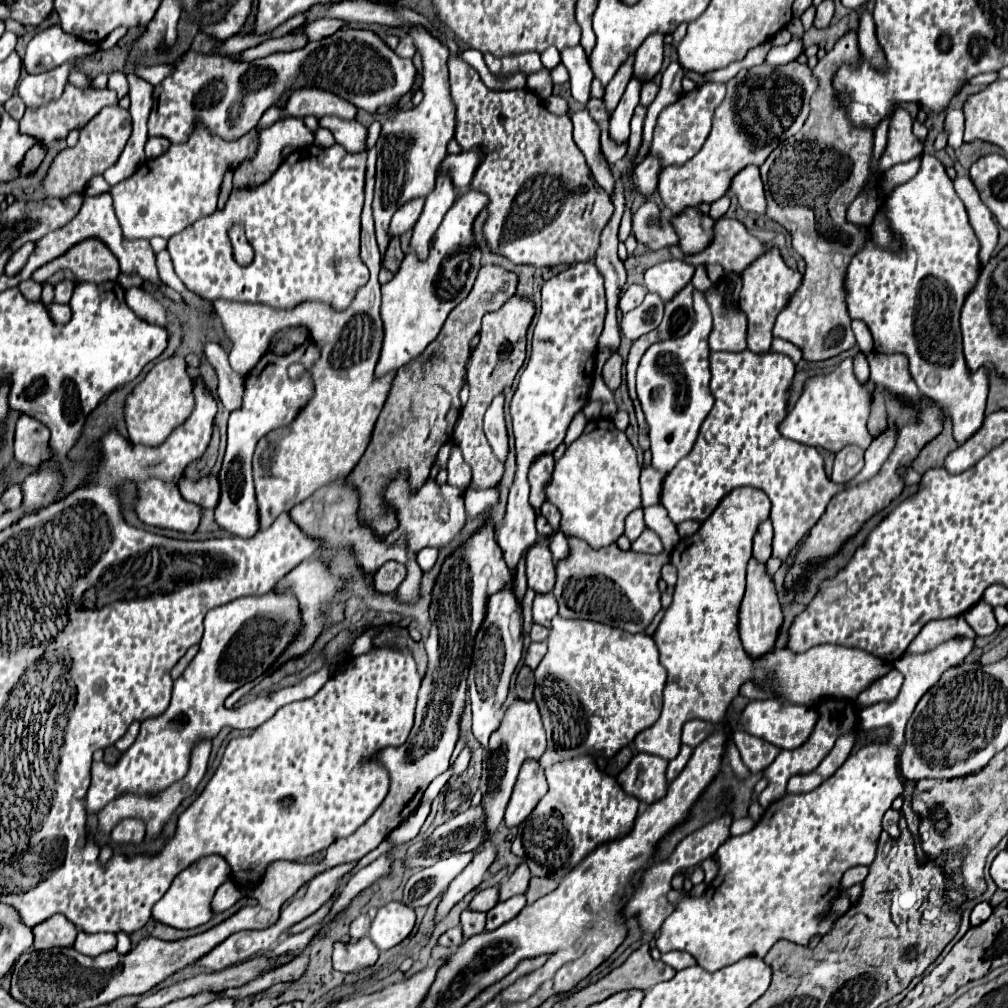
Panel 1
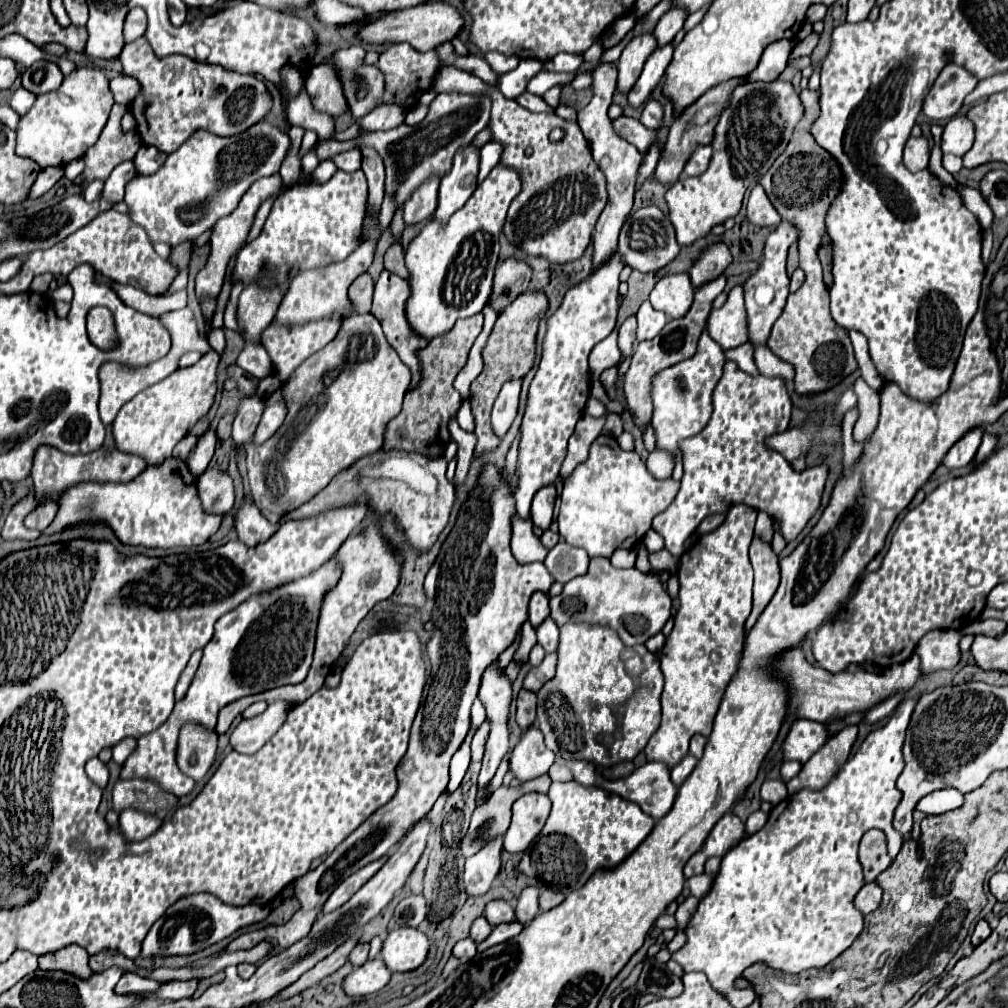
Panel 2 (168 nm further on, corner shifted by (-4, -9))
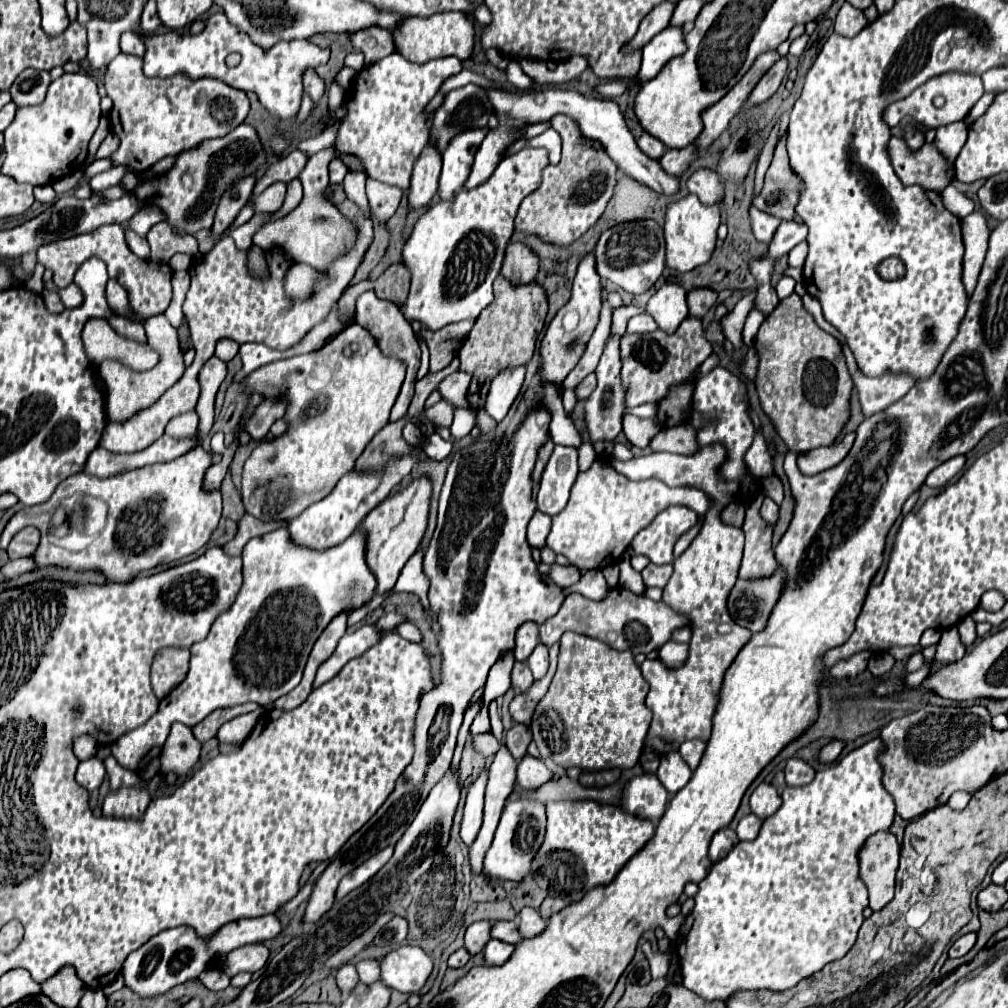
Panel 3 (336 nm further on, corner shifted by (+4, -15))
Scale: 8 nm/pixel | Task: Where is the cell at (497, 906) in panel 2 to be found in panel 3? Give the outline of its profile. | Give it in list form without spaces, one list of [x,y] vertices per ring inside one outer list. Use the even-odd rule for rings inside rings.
[[[496,921],[492,925],[492,933],[490,933],[494,939],[500,939],[500,941],[506,941],[506,943],[512,943],[516,945],[522,937],[518,933],[518,927],[516,927],[516,921]]]

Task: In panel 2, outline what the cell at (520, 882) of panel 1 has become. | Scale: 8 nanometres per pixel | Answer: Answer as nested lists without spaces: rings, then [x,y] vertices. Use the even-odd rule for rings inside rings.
[[[526,887],[518,897],[516,919],[526,927],[538,915],[538,887]]]

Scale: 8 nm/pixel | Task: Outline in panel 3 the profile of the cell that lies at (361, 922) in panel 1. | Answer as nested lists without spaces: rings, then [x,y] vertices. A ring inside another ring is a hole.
[[[346,963],[346,965],[342,965],[338,969],[336,983],[338,983],[342,995],[348,995],[352,991],[352,987],[356,987],[356,983],[358,983],[358,971],[356,971],[354,963]]]

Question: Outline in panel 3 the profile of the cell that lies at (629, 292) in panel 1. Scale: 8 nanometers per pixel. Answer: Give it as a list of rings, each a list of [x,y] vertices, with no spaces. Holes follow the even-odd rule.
[[[612,337],[602,353],[602,359],[596,367],[598,387],[586,401],[586,425],[592,441],[612,441],[622,431],[622,415],[624,415],[624,389],[620,387],[620,337]]]

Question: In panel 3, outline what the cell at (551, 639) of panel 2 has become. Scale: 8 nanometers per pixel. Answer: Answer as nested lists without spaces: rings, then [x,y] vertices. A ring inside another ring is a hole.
[[[544,643],[536,645],[536,649],[528,657],[528,667],[532,669],[534,679],[540,679],[540,675],[544,675],[544,671],[548,669],[548,647]]]

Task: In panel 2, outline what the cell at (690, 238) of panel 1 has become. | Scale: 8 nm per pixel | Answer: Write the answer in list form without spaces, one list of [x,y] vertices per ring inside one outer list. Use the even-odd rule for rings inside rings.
[[[724,243],[710,245],[708,251],[704,251],[698,263],[694,263],[690,269],[692,285],[698,289],[700,285],[704,285],[704,281],[714,281],[716,277],[720,277],[720,273],[724,273],[724,269],[730,263],[732,263],[732,255]]]

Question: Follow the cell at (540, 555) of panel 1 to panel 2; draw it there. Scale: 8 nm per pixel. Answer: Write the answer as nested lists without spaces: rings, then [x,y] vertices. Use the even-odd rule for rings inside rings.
[[[534,593],[530,599],[530,607],[528,607],[528,621],[536,629],[548,615],[550,615],[548,597],[544,593]]]

